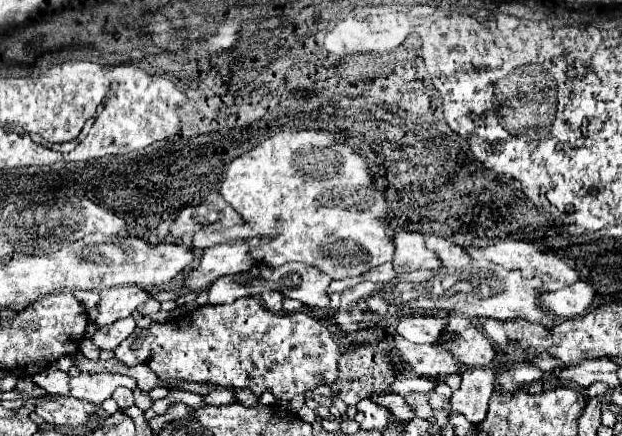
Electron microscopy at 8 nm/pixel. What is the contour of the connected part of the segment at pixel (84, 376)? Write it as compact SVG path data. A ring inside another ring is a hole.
M79 373L77 377L71 379L69 395L75 399L101 405L105 399L113 395L117 387L135 389L137 379L125 375L113 375L113 373Z

